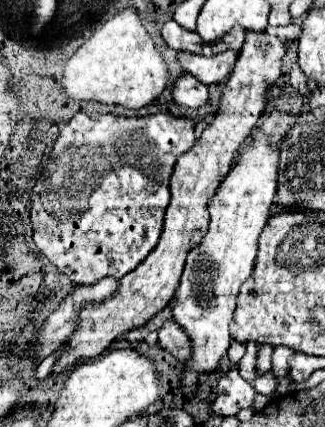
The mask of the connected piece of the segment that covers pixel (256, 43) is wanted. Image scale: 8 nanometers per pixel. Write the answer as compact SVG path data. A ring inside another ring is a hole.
M246 33L244 47L238 55L234 73L230 81L224 85L224 93L220 99L220 111L216 113L214 121L206 125L196 145L178 159L176 169L170 179L170 205L166 209L164 231L156 249L128 275L118 281L118 289L100 303L86 303L78 313L78 327L74 335L70 335L60 351L62 355L52 367L52 373L62 373L74 363L82 363L88 359L96 359L102 355L112 341L120 339L126 331L142 327L148 323L156 313L160 313L172 299L176 287L180 285L180 275L184 271L186 255L194 249L208 229L208 205L212 195L216 193L218 185L230 171L230 163L238 153L238 147L250 137L252 129L256 127L264 103L266 91L276 83L280 77L282 57L286 53L286 45L282 39L266 35L266 33Z

